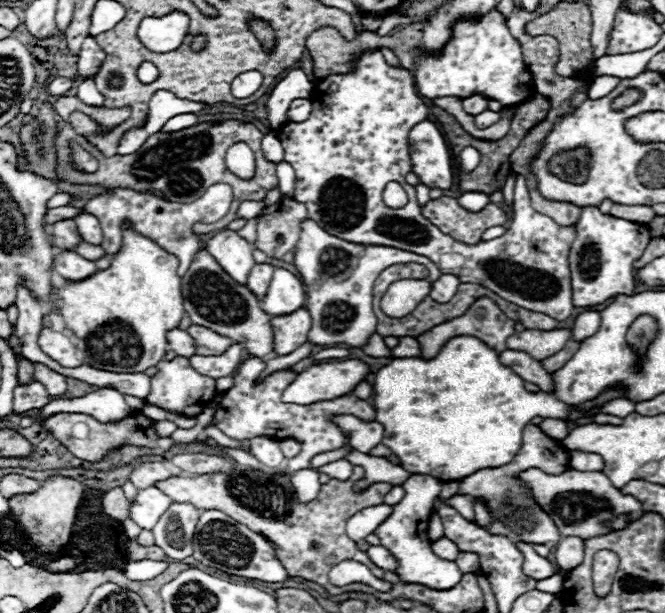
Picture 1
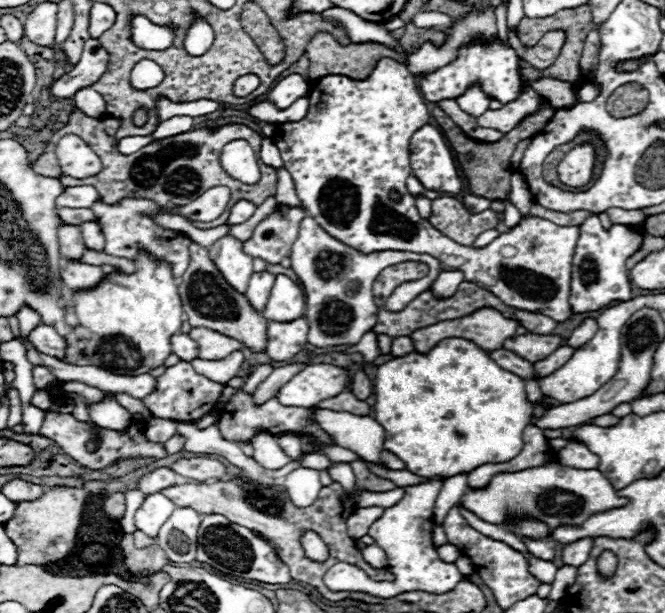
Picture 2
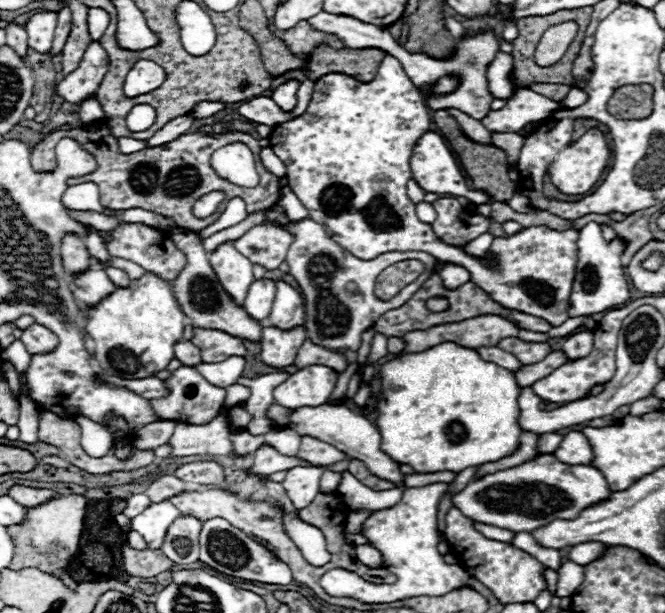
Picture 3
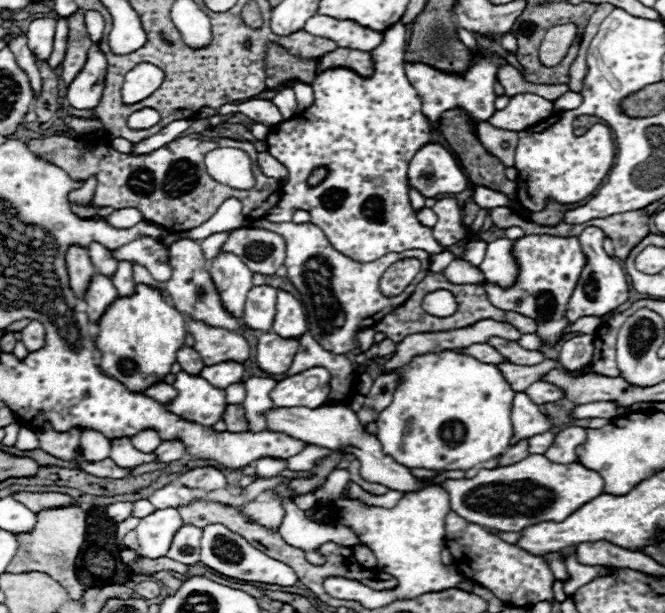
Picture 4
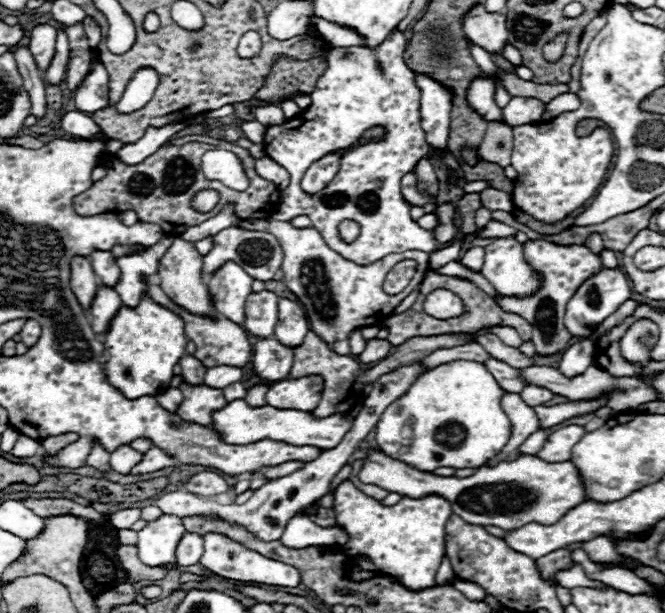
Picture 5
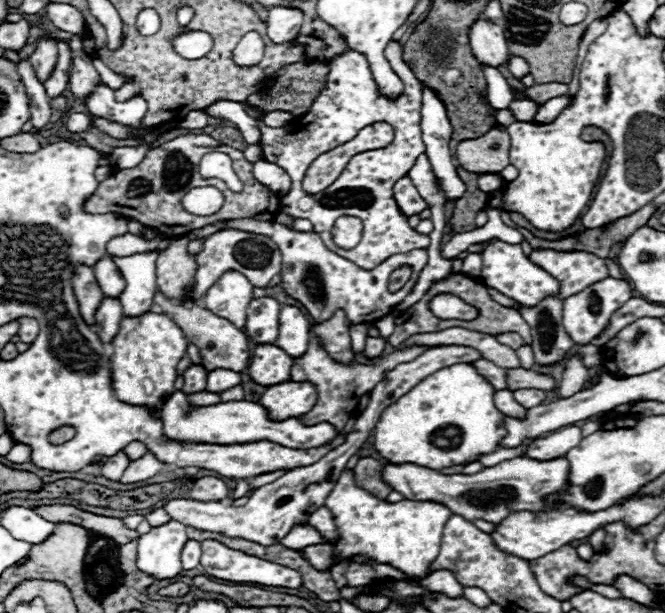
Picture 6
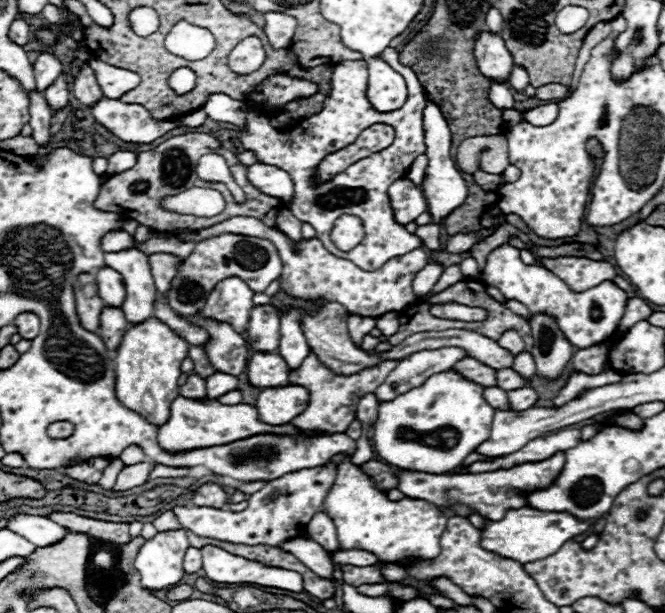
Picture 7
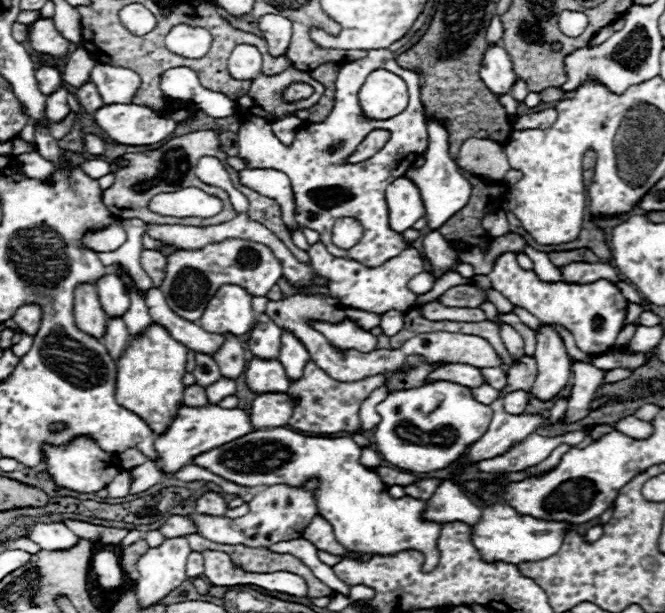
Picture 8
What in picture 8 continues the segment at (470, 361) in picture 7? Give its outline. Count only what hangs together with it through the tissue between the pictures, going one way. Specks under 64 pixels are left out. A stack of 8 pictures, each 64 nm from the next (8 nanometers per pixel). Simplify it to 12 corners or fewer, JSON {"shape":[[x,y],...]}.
{"shape":[[448,364],[426,382],[452,380],[468,388],[484,384],[482,370],[470,364]]}

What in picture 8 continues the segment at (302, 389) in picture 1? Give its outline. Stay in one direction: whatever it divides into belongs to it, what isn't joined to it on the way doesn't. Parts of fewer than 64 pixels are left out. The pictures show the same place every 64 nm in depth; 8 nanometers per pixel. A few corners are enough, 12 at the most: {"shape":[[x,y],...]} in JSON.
{"shape":[[262,392],[250,408],[254,428],[286,426],[294,400]]}

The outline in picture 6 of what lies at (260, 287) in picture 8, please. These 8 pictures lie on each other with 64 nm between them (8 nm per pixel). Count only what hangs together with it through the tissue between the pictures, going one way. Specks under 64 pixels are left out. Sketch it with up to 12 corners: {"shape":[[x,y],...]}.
{"shape":[[226,228],[196,256],[194,300],[226,270],[268,286],[282,270],[268,236]]}

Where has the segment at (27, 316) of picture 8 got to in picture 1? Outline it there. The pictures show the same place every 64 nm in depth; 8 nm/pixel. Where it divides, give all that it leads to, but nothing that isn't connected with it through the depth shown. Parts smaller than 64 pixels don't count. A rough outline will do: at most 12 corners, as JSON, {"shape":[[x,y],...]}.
{"shape":[[42,328],[40,350],[62,364],[76,368],[84,362],[66,332]]}

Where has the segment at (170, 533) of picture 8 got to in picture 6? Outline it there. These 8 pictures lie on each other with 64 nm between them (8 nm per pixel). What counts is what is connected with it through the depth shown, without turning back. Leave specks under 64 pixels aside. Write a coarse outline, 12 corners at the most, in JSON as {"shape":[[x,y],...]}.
{"shape":[[162,508],[144,516],[152,526],[166,524],[170,518]]}

